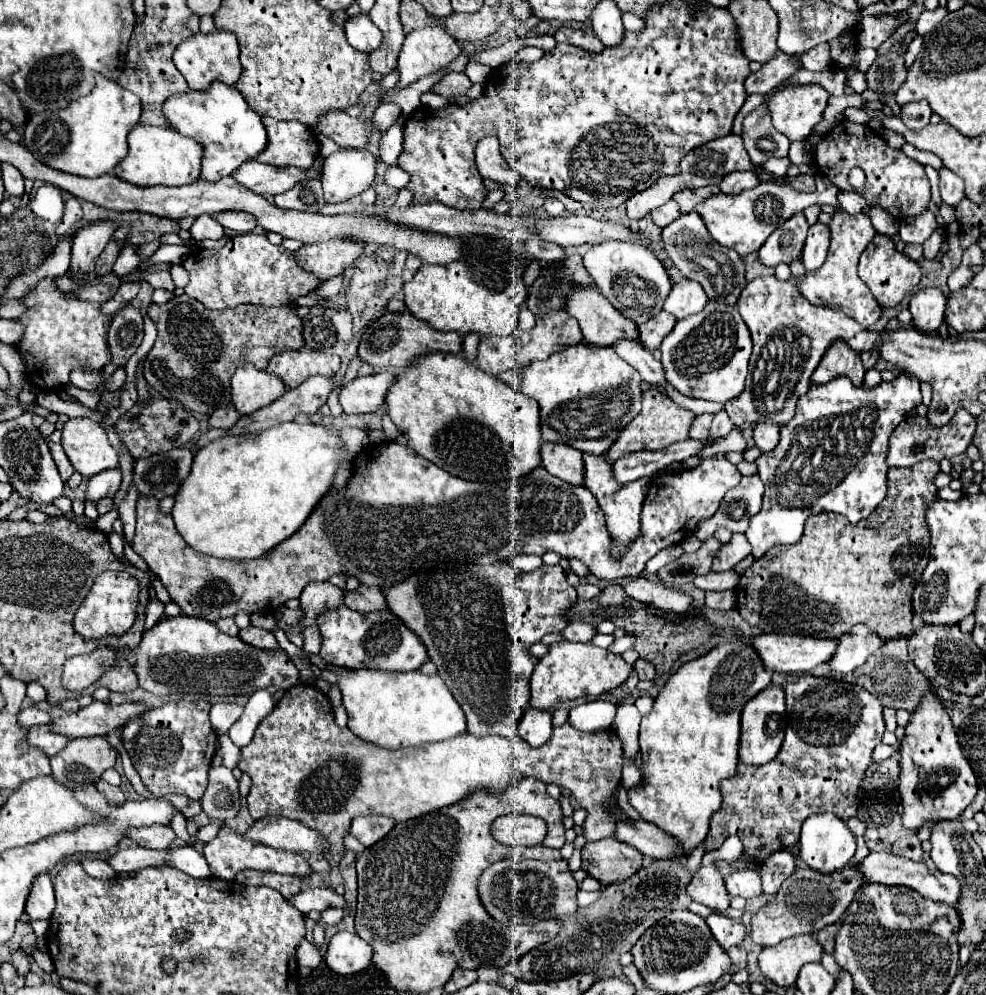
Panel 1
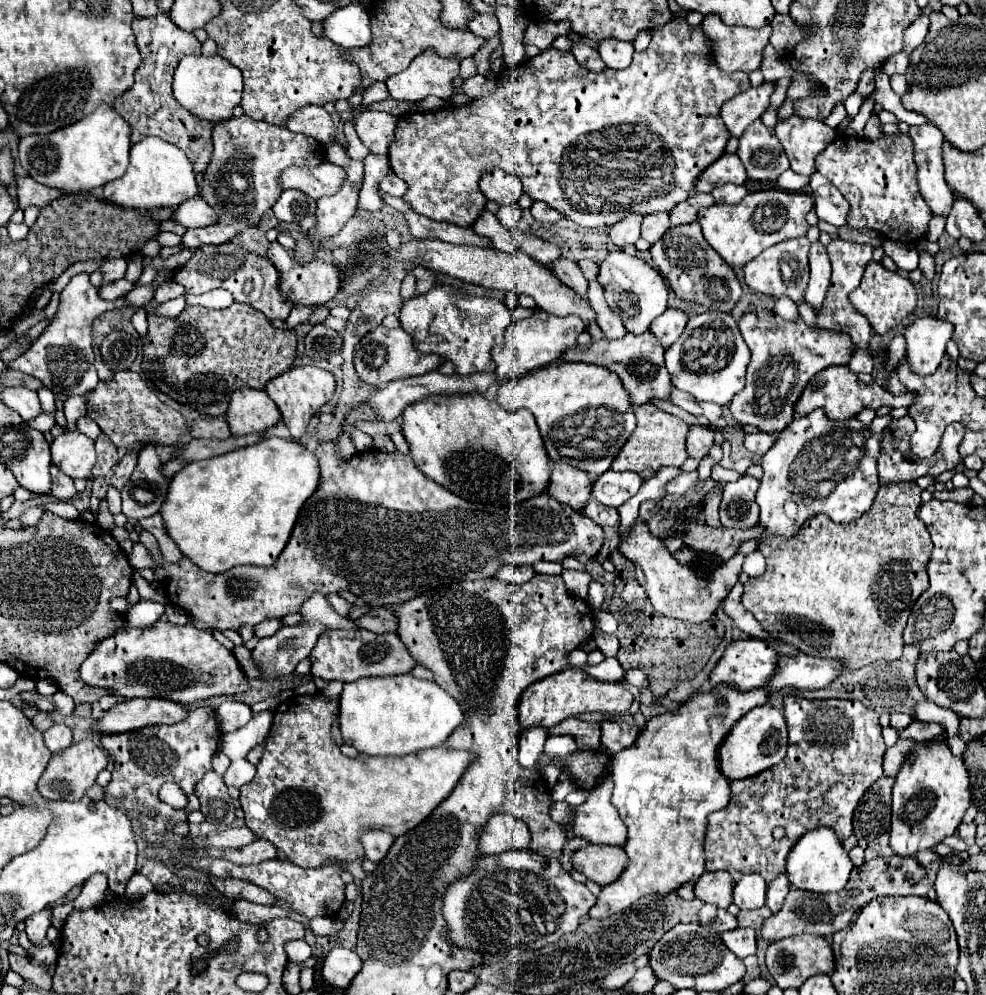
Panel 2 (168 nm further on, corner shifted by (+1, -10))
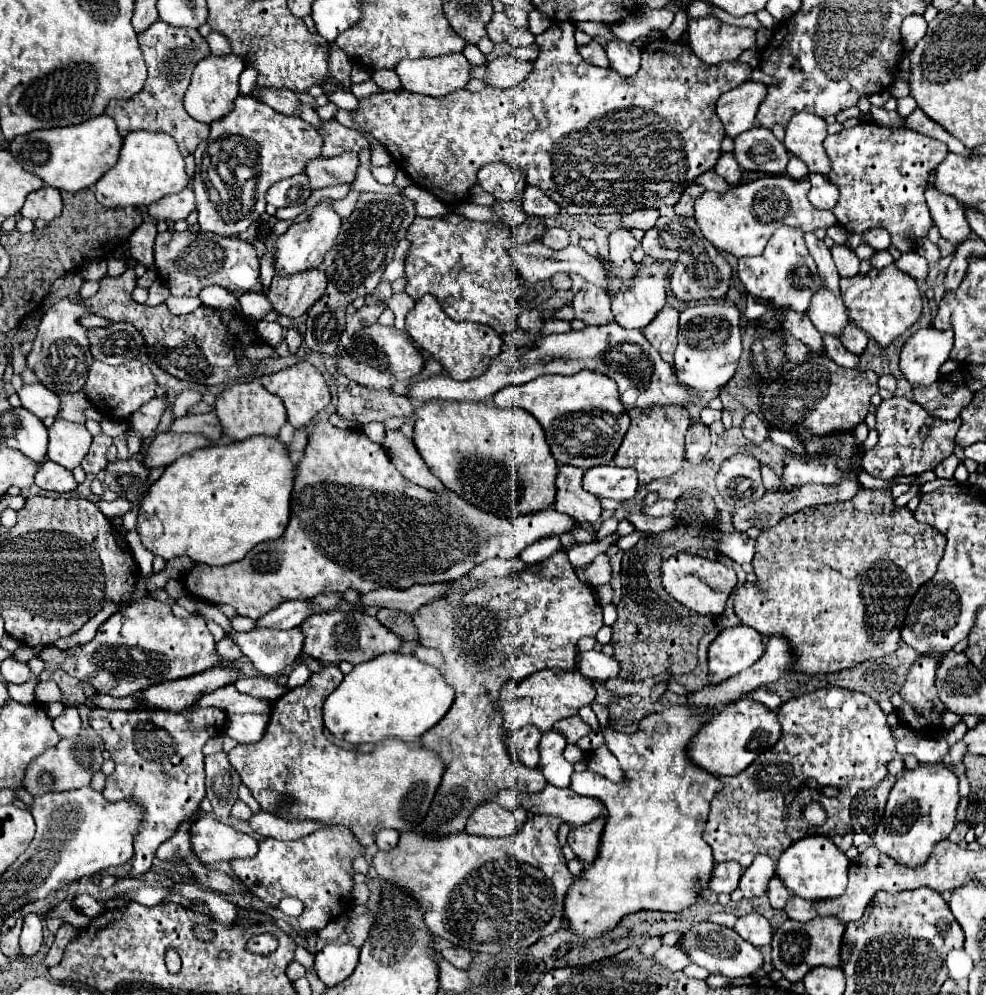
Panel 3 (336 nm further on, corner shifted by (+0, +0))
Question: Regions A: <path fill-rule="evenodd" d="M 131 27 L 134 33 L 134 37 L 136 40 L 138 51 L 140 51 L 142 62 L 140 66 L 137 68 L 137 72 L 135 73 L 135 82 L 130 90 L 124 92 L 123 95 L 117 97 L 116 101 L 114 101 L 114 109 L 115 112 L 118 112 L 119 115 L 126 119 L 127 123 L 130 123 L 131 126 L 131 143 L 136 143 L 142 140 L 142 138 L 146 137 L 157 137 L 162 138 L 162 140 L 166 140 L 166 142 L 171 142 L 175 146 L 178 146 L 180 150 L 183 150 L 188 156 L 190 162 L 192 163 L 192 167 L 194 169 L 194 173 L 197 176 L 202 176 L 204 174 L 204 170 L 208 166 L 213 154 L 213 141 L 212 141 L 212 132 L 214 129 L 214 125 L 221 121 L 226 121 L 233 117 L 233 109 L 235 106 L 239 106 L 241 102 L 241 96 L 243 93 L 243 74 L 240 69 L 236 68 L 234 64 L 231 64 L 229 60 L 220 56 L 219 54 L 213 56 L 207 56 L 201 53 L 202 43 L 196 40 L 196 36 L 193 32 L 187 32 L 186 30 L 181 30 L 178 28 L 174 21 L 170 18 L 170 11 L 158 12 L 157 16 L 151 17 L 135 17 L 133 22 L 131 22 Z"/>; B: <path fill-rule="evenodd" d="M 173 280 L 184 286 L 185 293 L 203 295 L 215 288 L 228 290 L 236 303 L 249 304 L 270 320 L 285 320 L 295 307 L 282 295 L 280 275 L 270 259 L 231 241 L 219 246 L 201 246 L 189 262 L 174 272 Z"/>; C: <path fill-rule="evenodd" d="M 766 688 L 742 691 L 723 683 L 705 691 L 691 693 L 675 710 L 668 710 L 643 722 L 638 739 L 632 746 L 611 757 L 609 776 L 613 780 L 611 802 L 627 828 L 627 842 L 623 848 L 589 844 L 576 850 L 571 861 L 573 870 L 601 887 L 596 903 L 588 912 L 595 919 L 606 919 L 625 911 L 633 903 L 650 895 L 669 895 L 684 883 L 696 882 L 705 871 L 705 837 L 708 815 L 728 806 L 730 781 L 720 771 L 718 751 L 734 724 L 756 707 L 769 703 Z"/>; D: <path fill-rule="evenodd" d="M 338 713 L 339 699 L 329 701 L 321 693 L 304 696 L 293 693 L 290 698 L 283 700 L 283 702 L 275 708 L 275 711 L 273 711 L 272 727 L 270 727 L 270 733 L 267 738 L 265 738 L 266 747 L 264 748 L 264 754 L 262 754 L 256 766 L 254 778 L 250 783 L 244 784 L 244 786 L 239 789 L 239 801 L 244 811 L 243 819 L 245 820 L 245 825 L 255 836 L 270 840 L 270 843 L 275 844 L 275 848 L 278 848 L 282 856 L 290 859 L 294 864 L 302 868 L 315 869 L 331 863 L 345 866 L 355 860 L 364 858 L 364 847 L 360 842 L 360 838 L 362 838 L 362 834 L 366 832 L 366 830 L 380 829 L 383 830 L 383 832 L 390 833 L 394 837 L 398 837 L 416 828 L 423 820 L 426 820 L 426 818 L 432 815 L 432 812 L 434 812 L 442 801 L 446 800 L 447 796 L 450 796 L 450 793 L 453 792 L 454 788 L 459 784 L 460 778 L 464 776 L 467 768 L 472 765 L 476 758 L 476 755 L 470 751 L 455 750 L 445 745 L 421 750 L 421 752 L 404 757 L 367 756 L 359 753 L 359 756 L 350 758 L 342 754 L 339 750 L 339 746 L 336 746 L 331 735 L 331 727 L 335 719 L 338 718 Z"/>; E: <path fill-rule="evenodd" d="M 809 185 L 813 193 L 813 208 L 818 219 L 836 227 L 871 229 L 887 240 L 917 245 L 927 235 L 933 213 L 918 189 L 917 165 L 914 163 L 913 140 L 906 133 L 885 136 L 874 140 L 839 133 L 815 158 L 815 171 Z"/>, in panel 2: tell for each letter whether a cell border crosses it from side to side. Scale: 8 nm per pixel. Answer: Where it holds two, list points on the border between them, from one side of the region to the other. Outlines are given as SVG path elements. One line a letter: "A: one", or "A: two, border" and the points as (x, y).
A: two, border (200, 54), (187, 54), (177, 64), (172, 74), (172, 92), (184, 107), (215, 124)
B: one
C: two, border (623, 849), (628, 860), (626, 867), (618, 877), (601, 887)
D: one
E: two, border (815, 171), (821, 173), (849, 204), (850, 210), (847, 215), (847, 225)

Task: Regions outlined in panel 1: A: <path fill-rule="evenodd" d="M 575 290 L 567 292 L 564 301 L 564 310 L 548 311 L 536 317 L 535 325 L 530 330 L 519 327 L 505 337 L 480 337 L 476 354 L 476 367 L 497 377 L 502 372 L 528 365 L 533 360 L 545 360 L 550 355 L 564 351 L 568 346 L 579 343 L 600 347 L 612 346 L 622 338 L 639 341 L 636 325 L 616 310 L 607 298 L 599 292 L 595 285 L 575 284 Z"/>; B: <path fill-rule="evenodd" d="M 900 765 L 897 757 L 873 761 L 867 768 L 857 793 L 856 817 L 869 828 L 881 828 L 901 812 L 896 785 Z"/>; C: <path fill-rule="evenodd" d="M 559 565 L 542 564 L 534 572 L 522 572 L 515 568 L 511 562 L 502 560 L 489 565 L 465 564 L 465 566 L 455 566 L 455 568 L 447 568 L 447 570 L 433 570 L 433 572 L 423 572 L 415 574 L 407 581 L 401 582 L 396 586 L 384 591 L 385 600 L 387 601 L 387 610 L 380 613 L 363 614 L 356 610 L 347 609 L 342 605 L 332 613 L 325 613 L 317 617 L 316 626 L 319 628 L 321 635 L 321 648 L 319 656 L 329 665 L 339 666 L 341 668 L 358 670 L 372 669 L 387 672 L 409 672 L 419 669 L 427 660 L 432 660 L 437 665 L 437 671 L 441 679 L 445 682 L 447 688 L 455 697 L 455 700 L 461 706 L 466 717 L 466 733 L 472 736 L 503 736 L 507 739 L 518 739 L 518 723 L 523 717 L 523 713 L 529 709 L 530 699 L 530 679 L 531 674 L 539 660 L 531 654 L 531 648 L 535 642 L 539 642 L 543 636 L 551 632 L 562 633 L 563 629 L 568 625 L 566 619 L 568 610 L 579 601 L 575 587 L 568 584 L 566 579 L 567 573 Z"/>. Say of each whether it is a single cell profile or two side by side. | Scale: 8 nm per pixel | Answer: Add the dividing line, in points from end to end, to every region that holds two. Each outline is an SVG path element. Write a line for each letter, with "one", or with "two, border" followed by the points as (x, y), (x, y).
A: two, border (564, 310), (578, 324), (585, 341)
B: one
C: two, border (387, 609), (418, 638), (424, 645), (429, 658)

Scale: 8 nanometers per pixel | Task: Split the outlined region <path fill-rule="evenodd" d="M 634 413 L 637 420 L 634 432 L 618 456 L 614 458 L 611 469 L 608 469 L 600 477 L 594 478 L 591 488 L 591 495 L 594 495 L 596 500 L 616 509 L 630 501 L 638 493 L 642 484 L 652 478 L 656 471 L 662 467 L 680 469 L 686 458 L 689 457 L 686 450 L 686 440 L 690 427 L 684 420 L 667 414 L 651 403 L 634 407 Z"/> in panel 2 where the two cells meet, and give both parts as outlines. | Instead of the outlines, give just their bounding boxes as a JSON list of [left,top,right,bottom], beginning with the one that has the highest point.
[[611,403,690,481],[591,469,644,509]]

